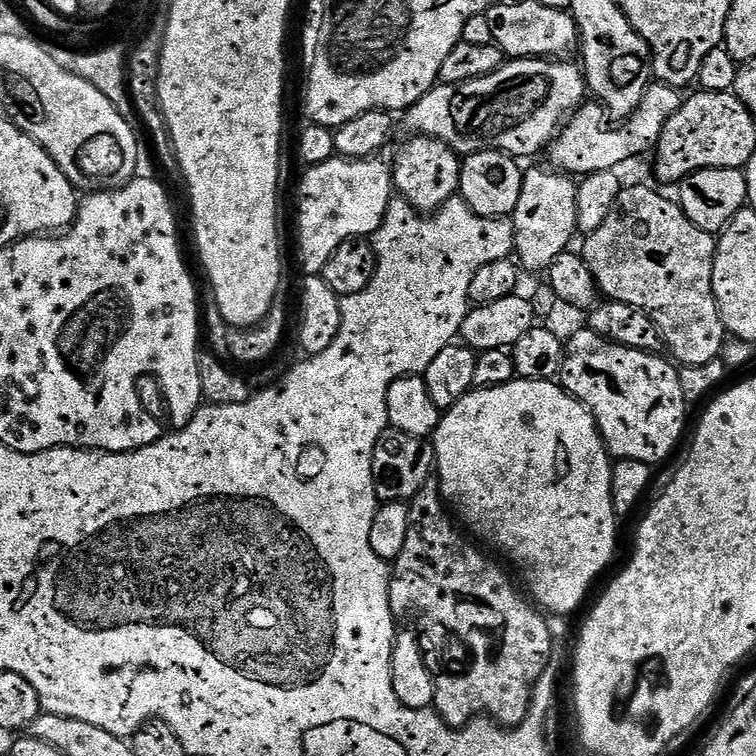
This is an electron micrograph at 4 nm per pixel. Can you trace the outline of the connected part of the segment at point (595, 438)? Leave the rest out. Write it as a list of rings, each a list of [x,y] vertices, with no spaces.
[[[517,378],[502,386],[476,388],[467,392],[455,406],[447,409],[441,415],[440,425],[436,427],[430,443],[434,453],[434,476],[435,479],[440,479],[438,491],[446,501],[447,507],[453,513],[456,511],[464,519],[463,527],[465,529],[468,527],[474,535],[489,540],[498,551],[505,552],[516,563],[517,570],[524,575],[524,580],[528,583],[529,590],[532,591],[531,599],[545,613],[557,612],[558,615],[564,616],[567,612],[574,611],[587,598],[592,583],[607,570],[608,563],[611,562],[612,555],[616,552],[618,517],[612,501],[612,465],[614,460],[600,436],[600,428],[596,425],[596,419],[593,418],[591,410],[582,401],[574,399],[556,380],[521,380]]]

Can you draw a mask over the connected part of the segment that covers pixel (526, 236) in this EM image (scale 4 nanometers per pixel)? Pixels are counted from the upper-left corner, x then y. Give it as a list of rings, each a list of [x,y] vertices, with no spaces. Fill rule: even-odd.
[[[532,168],[524,172],[522,194],[510,219],[516,229],[515,255],[525,269],[547,270],[558,254],[569,251],[572,235],[577,235],[576,189],[577,181],[563,171]]]

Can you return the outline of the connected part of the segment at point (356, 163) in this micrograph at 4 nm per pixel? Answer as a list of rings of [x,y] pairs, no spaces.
[[[333,158],[325,164],[314,164],[307,169],[300,184],[300,256],[304,259],[304,272],[323,273],[326,262],[338,246],[347,240],[371,237],[380,228],[388,203],[394,199],[392,168],[384,165],[380,158]]]

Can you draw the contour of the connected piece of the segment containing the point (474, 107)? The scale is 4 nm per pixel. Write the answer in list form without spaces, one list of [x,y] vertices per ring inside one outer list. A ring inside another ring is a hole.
[[[512,58],[485,76],[457,84],[437,83],[414,107],[407,109],[406,117],[409,126],[416,128],[412,130],[437,137],[458,154],[499,150],[521,158],[532,156],[544,147],[545,151],[555,141],[566,117],[575,113],[585,96],[586,81],[579,63],[567,64],[564,58]]]

